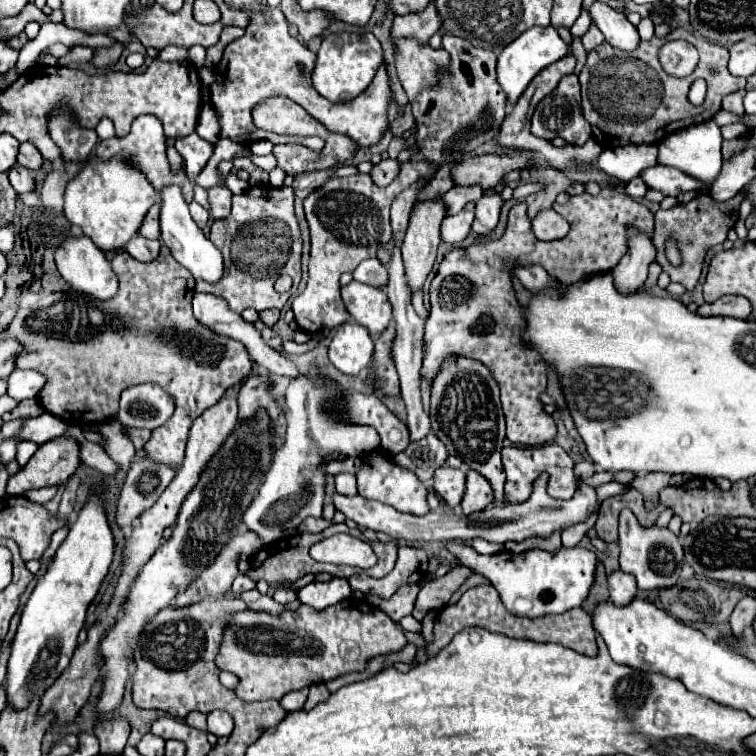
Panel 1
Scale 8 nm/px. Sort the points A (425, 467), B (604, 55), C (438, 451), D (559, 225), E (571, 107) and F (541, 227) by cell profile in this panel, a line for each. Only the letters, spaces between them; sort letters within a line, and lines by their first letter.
A C
B
D F
E

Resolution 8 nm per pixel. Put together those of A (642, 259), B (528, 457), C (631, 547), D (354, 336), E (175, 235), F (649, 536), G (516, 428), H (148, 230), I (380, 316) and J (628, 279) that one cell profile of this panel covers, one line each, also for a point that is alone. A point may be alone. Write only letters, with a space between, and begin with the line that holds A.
A J
B
C F
D
E
G
H
I

